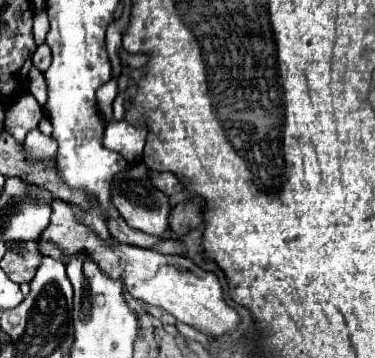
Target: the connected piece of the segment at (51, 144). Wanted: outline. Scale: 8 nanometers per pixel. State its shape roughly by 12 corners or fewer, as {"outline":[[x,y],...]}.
{"outline":[[39,128],[25,138],[33,160],[55,158],[57,140]]}

